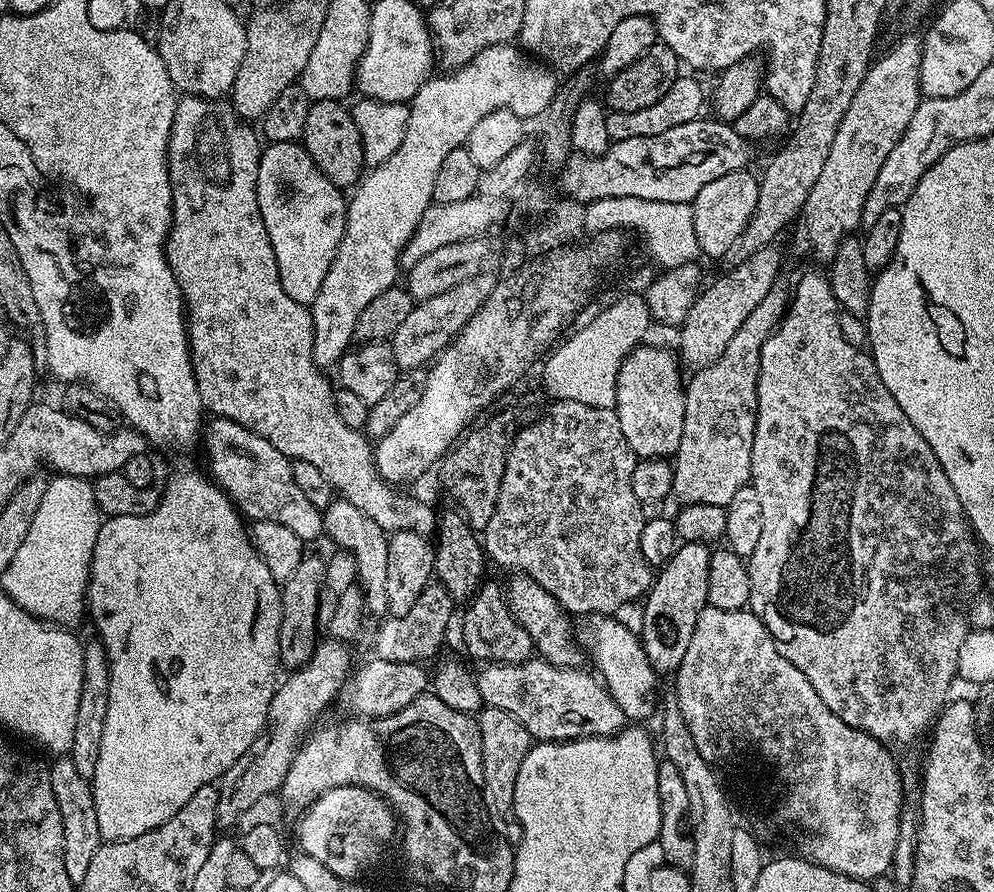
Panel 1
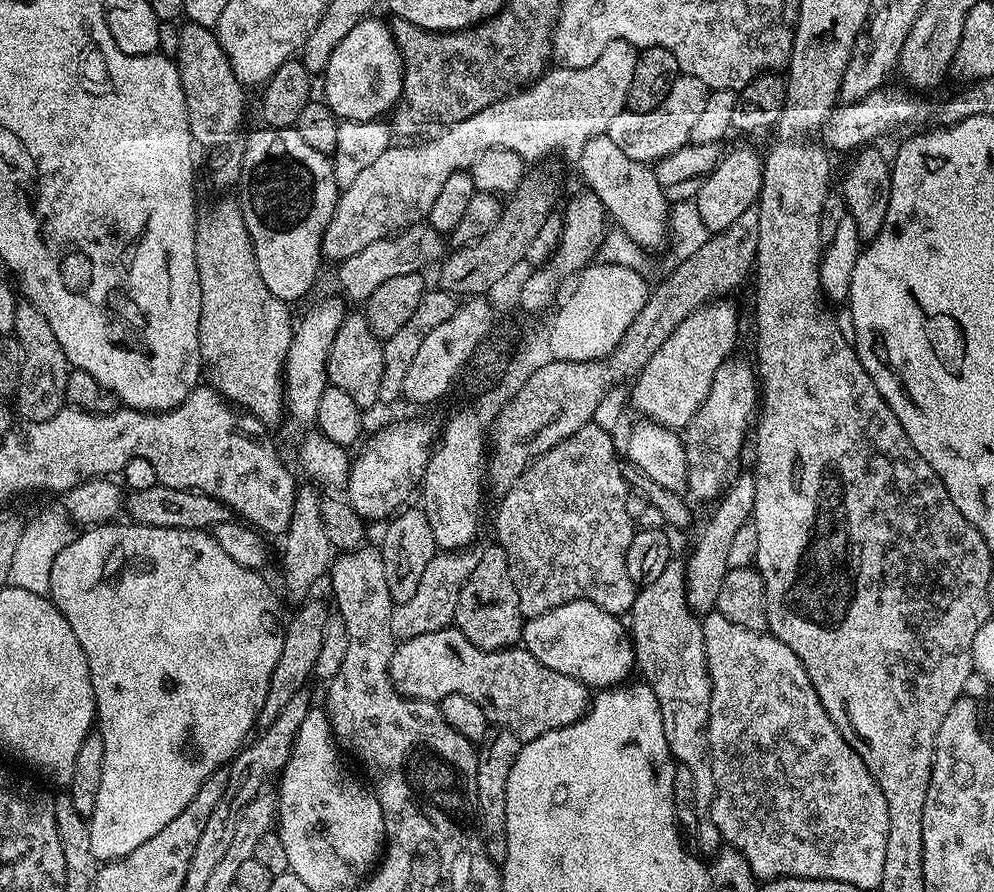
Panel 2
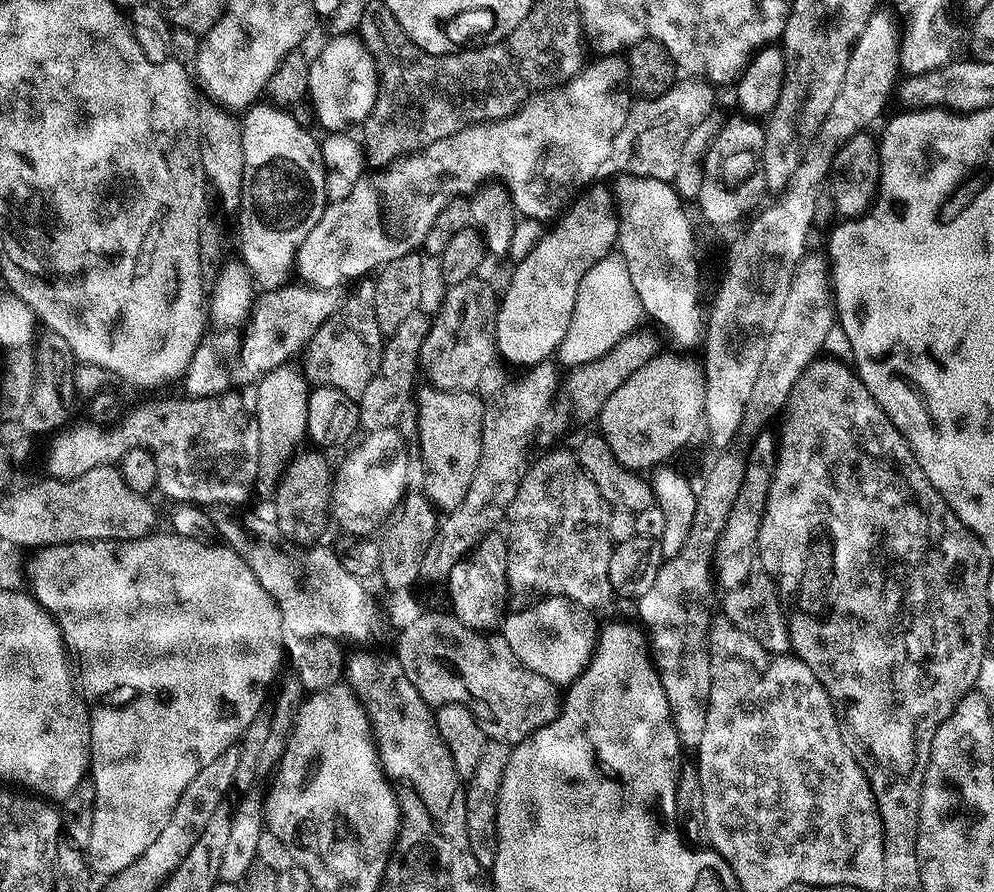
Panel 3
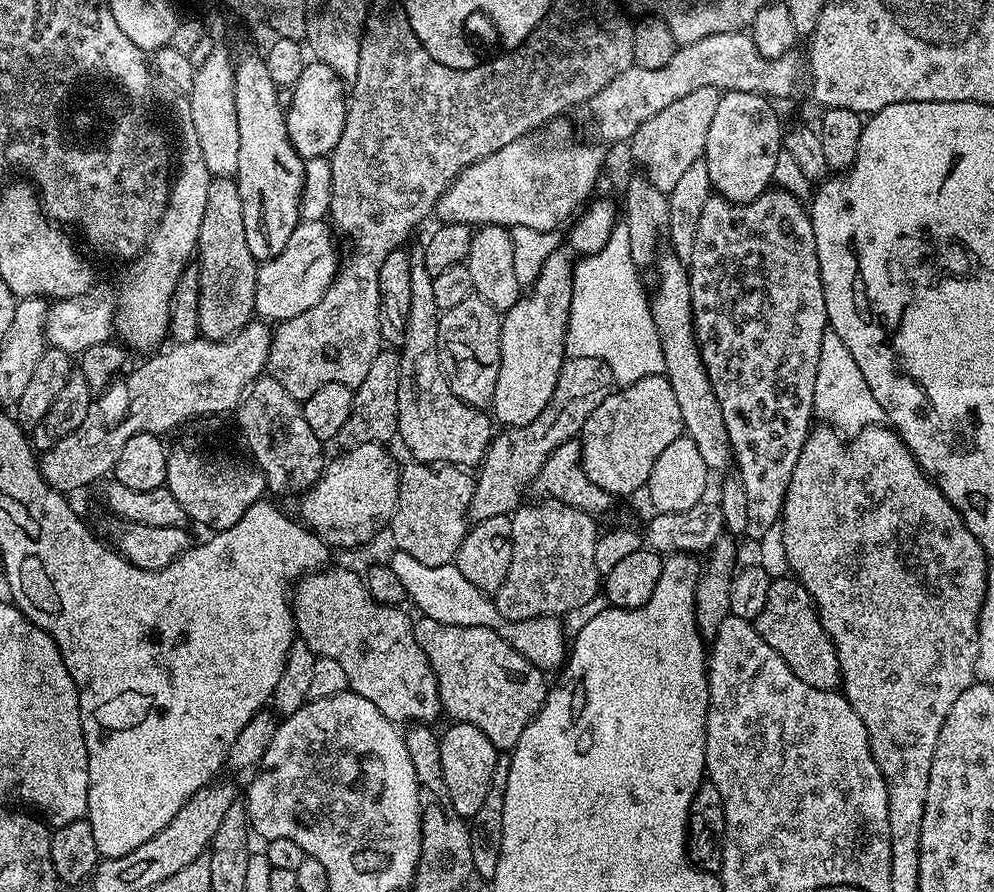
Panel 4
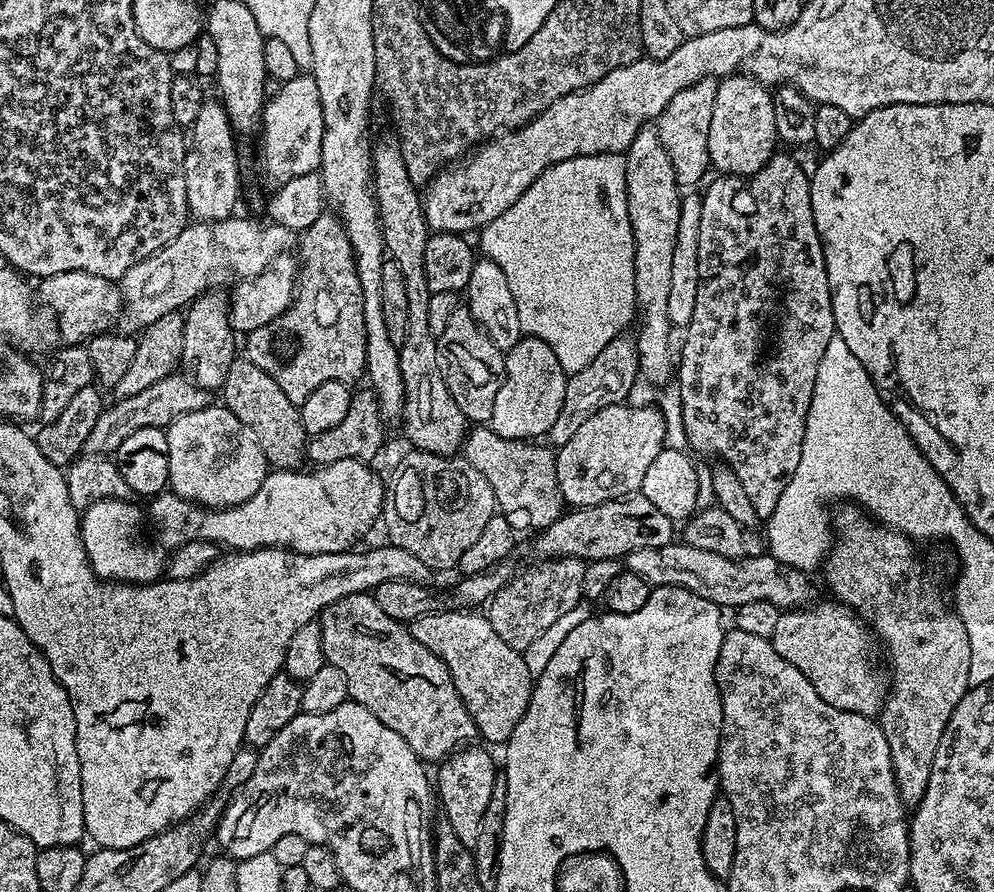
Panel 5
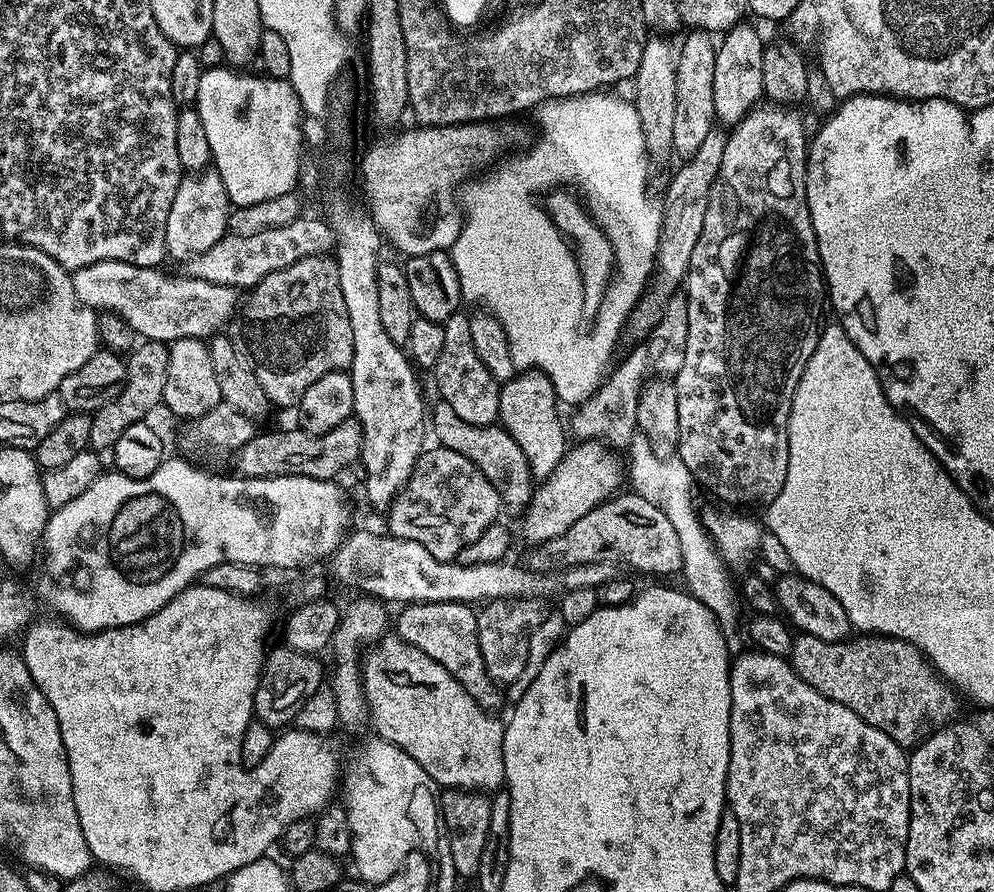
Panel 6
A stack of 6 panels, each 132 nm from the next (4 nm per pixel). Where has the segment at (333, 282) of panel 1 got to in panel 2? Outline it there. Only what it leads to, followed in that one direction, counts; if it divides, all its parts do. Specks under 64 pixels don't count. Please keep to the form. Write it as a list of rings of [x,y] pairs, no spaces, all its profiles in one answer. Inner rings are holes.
[[[328,298],[295,325],[287,362],[284,364],[285,409],[288,418],[298,426],[311,427],[316,420],[319,399],[325,393],[328,382],[329,350],[337,330],[347,316],[348,308],[341,298]]]

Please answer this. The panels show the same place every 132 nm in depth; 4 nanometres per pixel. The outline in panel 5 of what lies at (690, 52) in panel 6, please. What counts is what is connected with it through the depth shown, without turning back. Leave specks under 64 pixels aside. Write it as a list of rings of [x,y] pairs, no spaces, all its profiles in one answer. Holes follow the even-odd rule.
[[[707,76],[694,82],[694,86],[678,90],[678,94],[670,98],[666,110],[662,110],[658,118],[662,146],[670,156],[670,166],[674,166],[674,178],[681,186],[696,186],[696,183],[710,172],[708,162],[710,118],[714,115],[714,102],[718,99],[719,85],[720,80],[717,77]]]

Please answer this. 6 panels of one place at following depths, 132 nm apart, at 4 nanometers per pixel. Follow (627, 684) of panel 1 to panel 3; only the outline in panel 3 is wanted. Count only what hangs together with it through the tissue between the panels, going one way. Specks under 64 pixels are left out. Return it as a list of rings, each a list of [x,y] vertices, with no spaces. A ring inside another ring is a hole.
[[[565,596],[544,597],[523,608],[526,609],[511,611],[500,628],[510,650],[524,666],[552,684],[572,684],[584,672],[595,652],[598,623],[592,618],[593,613]]]

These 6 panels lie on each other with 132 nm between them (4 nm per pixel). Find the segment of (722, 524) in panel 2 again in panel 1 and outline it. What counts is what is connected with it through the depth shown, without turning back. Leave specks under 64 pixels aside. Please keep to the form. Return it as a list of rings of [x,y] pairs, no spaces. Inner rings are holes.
[[[681,543],[670,559],[655,573],[651,588],[643,597],[644,613],[640,616],[638,635],[646,658],[657,674],[675,674],[686,658],[698,614],[709,607],[708,579],[712,552],[707,544]]]

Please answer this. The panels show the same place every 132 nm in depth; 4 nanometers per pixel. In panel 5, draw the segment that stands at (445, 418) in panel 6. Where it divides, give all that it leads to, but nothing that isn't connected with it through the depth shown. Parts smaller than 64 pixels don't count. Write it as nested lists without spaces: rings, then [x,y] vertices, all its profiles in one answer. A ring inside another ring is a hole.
[[[476,426],[464,437],[462,456],[470,466],[474,466],[474,470],[478,470],[478,474],[482,474],[482,478],[486,478],[486,482],[490,482],[490,490],[494,490],[499,515],[504,516],[517,533],[524,534],[527,528],[546,529],[559,516],[564,515],[566,505],[558,486],[556,452],[551,447],[540,442],[502,438],[491,426]]]

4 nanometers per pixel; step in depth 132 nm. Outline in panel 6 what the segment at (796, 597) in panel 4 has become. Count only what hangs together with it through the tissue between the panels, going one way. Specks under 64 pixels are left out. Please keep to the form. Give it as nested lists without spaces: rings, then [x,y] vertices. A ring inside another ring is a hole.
[[[875,634],[855,638],[834,642],[797,635],[790,653],[792,668],[818,694],[854,710],[858,718],[885,732],[895,744],[911,749],[921,735],[920,724],[926,723],[947,702],[949,685],[910,642]]]

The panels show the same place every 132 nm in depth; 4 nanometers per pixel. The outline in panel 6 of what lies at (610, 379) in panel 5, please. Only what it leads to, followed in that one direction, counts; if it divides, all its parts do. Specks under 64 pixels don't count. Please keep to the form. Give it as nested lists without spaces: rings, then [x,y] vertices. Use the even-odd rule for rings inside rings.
[[[720,130],[706,134],[705,141],[697,153],[685,159],[684,164],[672,176],[668,189],[664,192],[664,204],[660,214],[660,237],[658,238],[658,254],[656,267],[652,271],[652,279],[640,296],[640,301],[628,315],[627,327],[636,328],[638,341],[644,342],[658,326],[666,310],[668,299],[681,291],[688,275],[690,254],[694,254],[694,246],[702,234],[702,222],[706,222],[706,206],[710,198],[710,190],[716,181],[718,170],[722,166],[722,154],[726,150],[727,135]]]

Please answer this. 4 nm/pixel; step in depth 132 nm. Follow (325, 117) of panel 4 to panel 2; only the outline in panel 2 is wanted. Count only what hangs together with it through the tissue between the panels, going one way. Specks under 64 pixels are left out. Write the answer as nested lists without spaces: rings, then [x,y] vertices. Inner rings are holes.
[[[369,18],[358,22],[358,26],[354,26],[354,30],[350,30],[350,34],[342,38],[342,42],[338,42],[338,46],[334,46],[334,54],[330,54],[330,62],[322,73],[322,99],[340,120],[378,120],[391,113],[396,105],[401,103],[404,94],[404,60],[400,57],[396,39],[392,37],[391,27],[376,19]]]

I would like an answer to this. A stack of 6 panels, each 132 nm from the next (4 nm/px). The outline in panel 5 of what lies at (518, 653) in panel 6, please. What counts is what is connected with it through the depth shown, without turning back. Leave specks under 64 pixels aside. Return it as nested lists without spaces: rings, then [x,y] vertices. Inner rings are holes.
[[[565,556],[563,558],[548,558],[536,562],[533,568],[524,573],[513,575],[508,585],[492,597],[486,608],[490,626],[498,633],[498,638],[511,648],[521,650],[527,648],[542,630],[546,630],[557,618],[562,618],[566,610],[574,610],[582,602],[583,572],[585,561]]]

